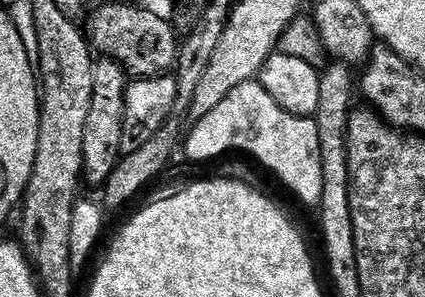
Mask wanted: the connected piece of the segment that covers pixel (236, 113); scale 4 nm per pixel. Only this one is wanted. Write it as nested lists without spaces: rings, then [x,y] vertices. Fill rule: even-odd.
[[[260,80],[241,81],[203,119],[192,126],[185,153],[193,161],[209,161],[232,149],[242,149],[262,161],[305,205],[316,206],[323,195],[323,163],[319,155],[319,131],[313,117],[291,115],[261,85]]]

